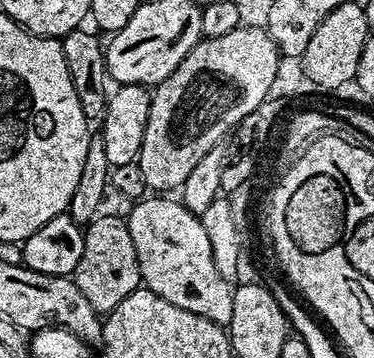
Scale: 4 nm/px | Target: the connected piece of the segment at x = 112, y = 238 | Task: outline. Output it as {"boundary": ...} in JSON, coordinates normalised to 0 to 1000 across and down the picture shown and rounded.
{"boundary":[[[262,598],[246,623],[225,637],[222,718],[201,760],[203,791],[233,830],[233,841],[262,874],[305,869],[382,782],[372,751],[372,718],[361,707],[361,673],[350,673],[345,626],[313,601]]]}

